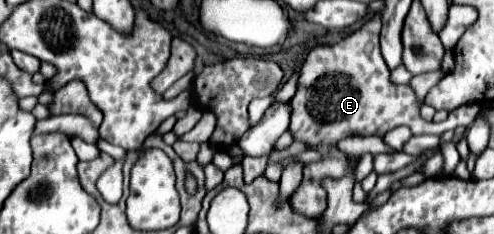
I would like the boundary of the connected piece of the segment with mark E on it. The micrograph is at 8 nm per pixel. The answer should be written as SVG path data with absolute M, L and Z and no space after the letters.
M373 17L359 31L349 35L345 41L331 47L315 47L299 73L297 91L291 105L289 133L293 141L305 143L309 149L321 153L321 159L303 167L303 179L293 191L289 203L295 213L305 213L305 217L319 217L327 209L327 191L323 189L323 179L341 179L359 161L359 155L349 155L337 147L341 139L379 135L399 125L407 125L413 135L441 135L457 127L467 127L469 123L427 123L419 117L419 105L415 93L409 85L393 85L389 81L389 69L379 51L379 31L381 19Z

